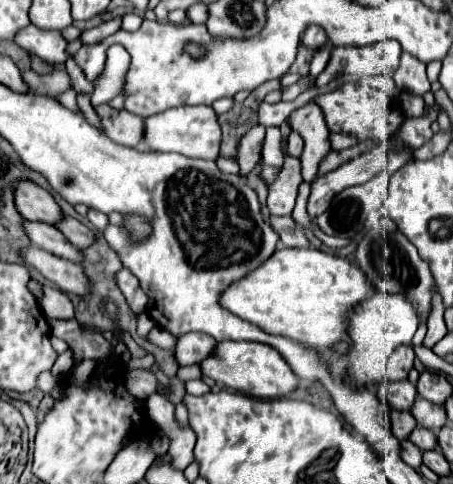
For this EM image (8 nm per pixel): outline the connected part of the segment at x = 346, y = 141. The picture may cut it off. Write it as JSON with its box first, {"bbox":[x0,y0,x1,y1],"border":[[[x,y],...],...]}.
{"bbox":[329,134,357,150],"border":[[[331,134],[329,140],[331,140],[333,150],[345,150],[345,148],[351,148],[353,144],[357,144],[357,138],[353,134]]]}

